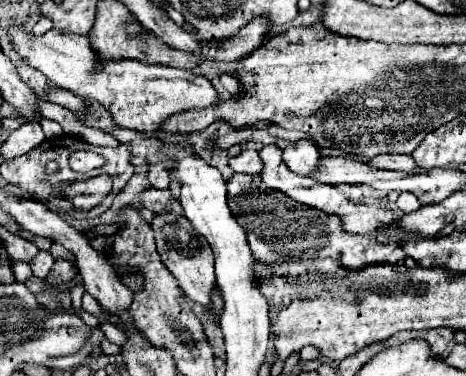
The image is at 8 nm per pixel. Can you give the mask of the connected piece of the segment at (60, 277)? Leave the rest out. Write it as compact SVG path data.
M56 260L54 266L52 266L52 270L50 270L50 274L46 276L46 280L50 284L54 284L54 286L60 286L60 284L72 280L74 274L76 274L76 268L74 268L72 262L68 262L68 260Z

